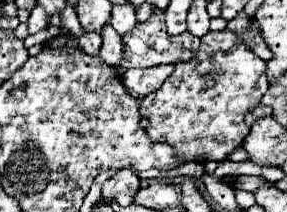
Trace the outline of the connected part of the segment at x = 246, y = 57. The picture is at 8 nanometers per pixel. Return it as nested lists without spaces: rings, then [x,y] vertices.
[[[230,30],[208,32],[200,38],[200,48],[196,56],[192,60],[178,62],[168,80],[156,92],[148,94],[142,100],[142,116],[150,122],[146,132],[152,142],[170,144],[176,150],[176,156],[184,162],[222,162],[242,144],[242,140],[250,132],[244,116],[260,104],[268,86],[270,84],[266,80],[266,62],[254,56],[254,52],[250,52],[250,48],[242,44],[242,40],[238,40]]]

